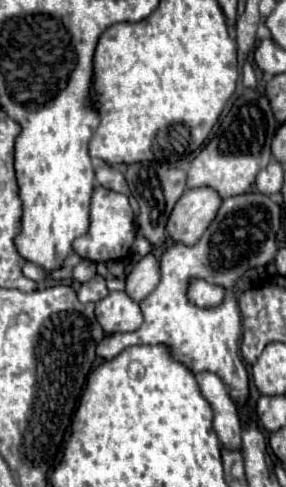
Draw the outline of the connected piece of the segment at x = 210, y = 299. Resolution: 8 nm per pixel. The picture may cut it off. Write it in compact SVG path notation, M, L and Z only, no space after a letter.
M194 279L190 283L188 295L192 299L192 303L196 305L204 305L204 307L214 307L224 299L224 289L218 285L210 285L202 279Z

